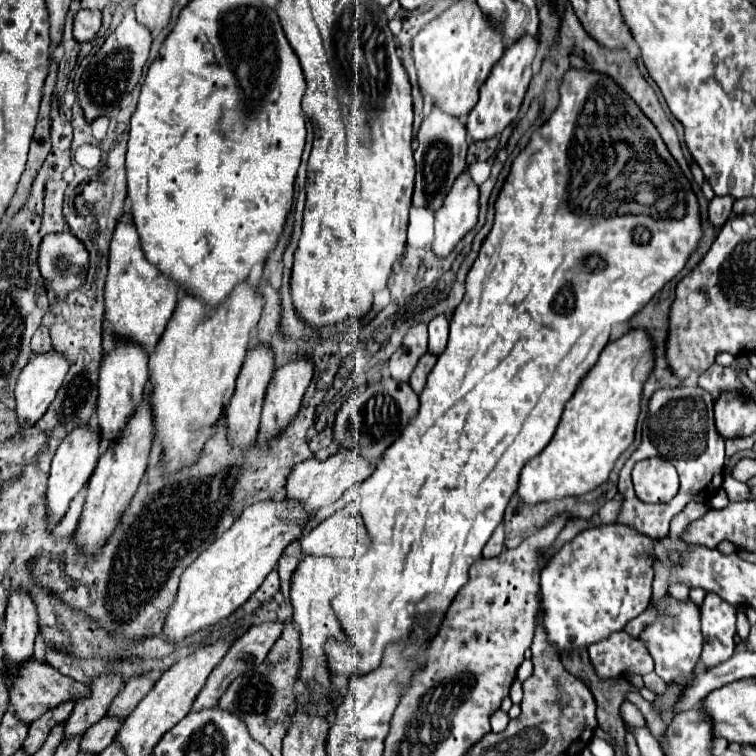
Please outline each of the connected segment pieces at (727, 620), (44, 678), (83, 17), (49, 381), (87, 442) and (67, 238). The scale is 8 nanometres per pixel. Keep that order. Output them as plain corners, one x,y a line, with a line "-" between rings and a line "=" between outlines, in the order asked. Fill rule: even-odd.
706,593
706,599
700,607
702,611
702,663
706,667
716,667
734,653
734,635
736,635
736,607
726,603
716,593
=
38,659
28,661
28,665
24,665
24,669
20,669
20,677
12,677
12,683
8,683
8,691
10,691
10,701
16,709
16,715
28,723
36,721
48,709
52,709
68,699
78,699
80,695
88,695
88,687
84,683
78,683
72,677
62,675
58,669
54,669
46,661
38,661
=
80,9
74,17
74,39
78,43
94,39
94,35
100,29
100,11
90,11
90,9
=
50,351
50,353
44,353
44,355
34,355
30,359
30,363
20,373
16,389
14,389
16,417
18,417
18,425
22,429
28,429
36,421
40,421
40,417
48,411
48,407
54,401
54,397
56,397
64,377
66,377
66,373
68,373
68,361
62,355
58,355
56,351
=
80,423
60,443
60,447
54,455
54,461
52,461
50,483
48,483
48,493
46,493
46,507
48,507
50,525
56,525
66,515
68,505
74,499
74,495
88,483
88,479
98,463
98,457
100,457
100,443
102,443
100,431
92,429
88,423
=
70,231
52,233
40,243
38,267
42,277
52,281
52,291
56,297
64,299
68,291
78,289
84,281
88,251

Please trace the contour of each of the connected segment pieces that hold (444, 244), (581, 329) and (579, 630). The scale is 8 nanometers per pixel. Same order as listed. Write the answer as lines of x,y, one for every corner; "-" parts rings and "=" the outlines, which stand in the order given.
466,167
464,173
454,181
444,205
436,211
436,235
432,251
438,257
452,253
456,243
476,225
478,221
478,185
472,181
=
568,69
560,85
560,103
550,119
538,127
528,145
514,159
512,169
502,185
502,191
496,199
496,217
494,225
484,239
480,253
468,271
466,293
462,303
454,309
450,319
450,339
444,353
438,357
434,369
428,375
428,383
420,393
420,407
412,421
404,427
404,433
384,451
376,471
360,483
360,517
368,535
368,551
352,559
340,581
340,593
334,597
332,607
342,627
350,635
350,643
328,641
326,655
330,663
330,675
334,681
340,677
352,677
354,673
370,673
382,661
382,651
388,643
406,639
414,625
414,615
434,613
434,623
440,623
448,605
456,593
468,583
470,565
482,555
482,547
490,539
492,531
502,523
504,509
518,487
518,477
526,461
536,457
552,439
564,405
580,387
586,373
596,365
602,349
610,339
610,329
616,323
630,321
668,281
672,281
688,263
690,255
698,249
702,239
700,207
698,199
684,177
676,159
668,153
658,129
652,127
652,121
640,113
640,107
616,85
608,75
586,71
586,69
=
610,523
578,533
548,559
544,573
540,573
540,593
544,607
544,629
548,633
548,641
558,647
558,653
598,643
614,631
622,631
630,619
646,611
652,597
654,579
652,549
654,541
650,537
636,533
632,527

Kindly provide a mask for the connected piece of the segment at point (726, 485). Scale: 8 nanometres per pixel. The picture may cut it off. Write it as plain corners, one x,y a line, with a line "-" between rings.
726,475
724,481
722,481
722,489
726,491
730,503
746,501
746,499
752,497
752,495
750,495
750,487
748,487
746,483
740,483
740,481
736,481
734,477
728,477
728,475

